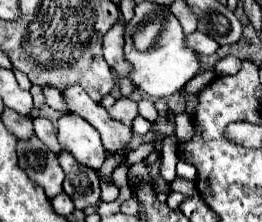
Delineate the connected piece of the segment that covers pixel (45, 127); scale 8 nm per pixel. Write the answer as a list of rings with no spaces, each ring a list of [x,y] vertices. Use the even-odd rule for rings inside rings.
[[[36,118],[34,120],[34,132],[52,152],[56,152],[56,154],[60,152],[60,144],[56,140],[56,128],[48,118]]]

